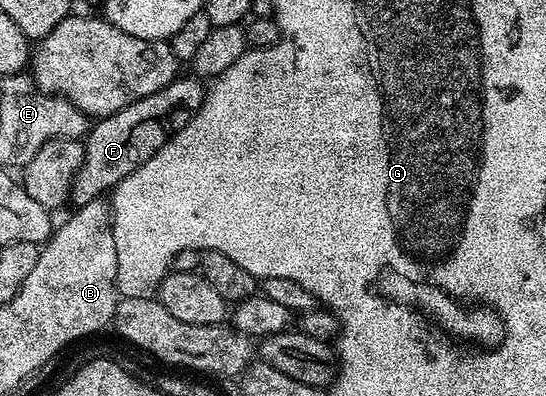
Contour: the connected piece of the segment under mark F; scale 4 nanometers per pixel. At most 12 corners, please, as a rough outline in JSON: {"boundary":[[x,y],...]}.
{"boundary":[[195,75],[97,119],[71,203],[88,204],[177,136],[204,102]]}

